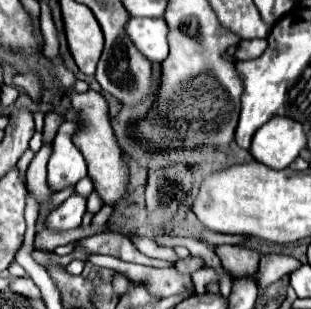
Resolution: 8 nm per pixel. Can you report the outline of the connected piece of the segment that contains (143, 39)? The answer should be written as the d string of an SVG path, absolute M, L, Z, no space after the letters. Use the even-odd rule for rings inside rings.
M129 18L125 32L149 62L163 62L163 58L167 58L169 44L163 18Z

